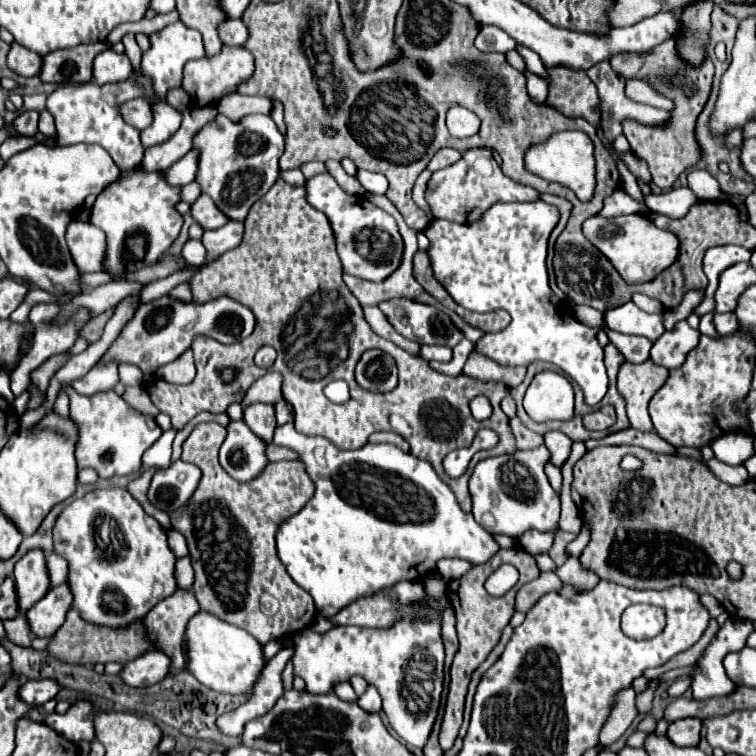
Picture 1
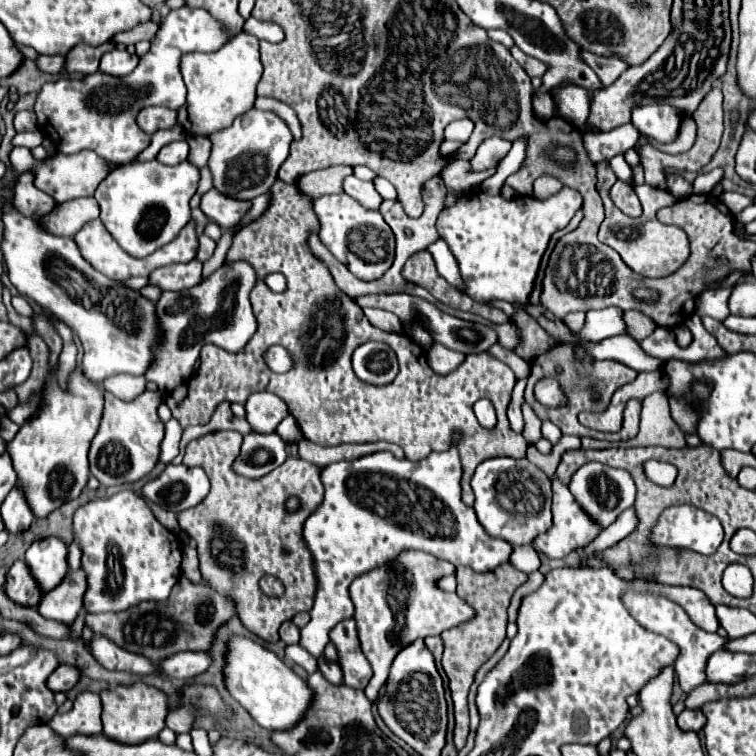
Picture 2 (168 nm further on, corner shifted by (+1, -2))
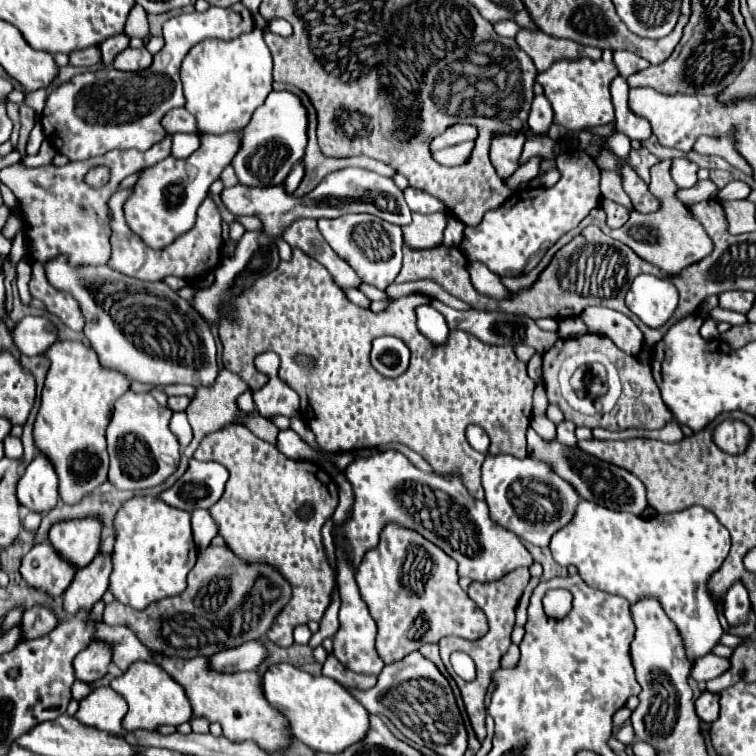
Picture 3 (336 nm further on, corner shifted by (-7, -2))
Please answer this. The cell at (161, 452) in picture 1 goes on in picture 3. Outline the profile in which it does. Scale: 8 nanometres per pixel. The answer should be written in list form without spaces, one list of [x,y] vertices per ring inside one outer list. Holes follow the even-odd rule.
[[[173,413],[173,419],[171,419],[171,431],[179,437],[179,443],[181,443],[183,449],[191,443],[191,425],[189,425],[185,413]]]

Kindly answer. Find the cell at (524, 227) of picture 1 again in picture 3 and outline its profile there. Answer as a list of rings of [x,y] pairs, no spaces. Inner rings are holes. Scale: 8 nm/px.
[[[569,151],[569,153],[561,153],[557,157],[557,165],[559,165],[559,171],[561,171],[561,179],[555,187],[527,187],[527,189],[517,189],[511,199],[507,199],[501,207],[497,209],[491,209],[485,213],[483,221],[475,227],[465,227],[465,235],[467,235],[467,241],[461,243],[461,249],[463,253],[467,255],[469,261],[481,261],[485,263],[495,275],[499,277],[517,277],[517,275],[523,275],[527,271],[531,271],[539,261],[541,257],[545,255],[545,251],[561,237],[565,235],[567,231],[575,229],[587,215],[591,209],[595,209],[599,205],[599,199],[601,199],[601,191],[599,191],[599,177],[601,177],[601,171],[599,167],[595,165],[595,161],[585,153],[585,151]]]

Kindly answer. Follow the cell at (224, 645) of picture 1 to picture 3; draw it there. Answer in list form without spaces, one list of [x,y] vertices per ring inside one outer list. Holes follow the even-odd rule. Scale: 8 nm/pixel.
[[[279,663],[267,669],[263,683],[267,701],[289,719],[293,735],[313,751],[341,753],[345,747],[361,741],[369,731],[369,711],[335,679],[315,677],[289,663]]]

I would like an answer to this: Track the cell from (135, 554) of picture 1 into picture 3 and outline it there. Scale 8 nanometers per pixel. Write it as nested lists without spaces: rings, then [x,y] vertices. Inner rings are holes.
[[[133,497],[125,501],[115,517],[115,551],[109,589],[115,599],[145,609],[163,597],[179,595],[185,589],[187,573],[197,559],[197,545],[191,535],[191,513],[173,509],[159,497]]]

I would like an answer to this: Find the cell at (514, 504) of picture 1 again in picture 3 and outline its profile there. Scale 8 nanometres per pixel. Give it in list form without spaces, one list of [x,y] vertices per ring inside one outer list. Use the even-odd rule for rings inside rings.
[[[489,455],[483,463],[483,489],[491,517],[537,547],[549,545],[551,537],[573,519],[573,511],[581,501],[571,483],[555,475],[545,463],[531,457],[517,459],[513,455]]]

